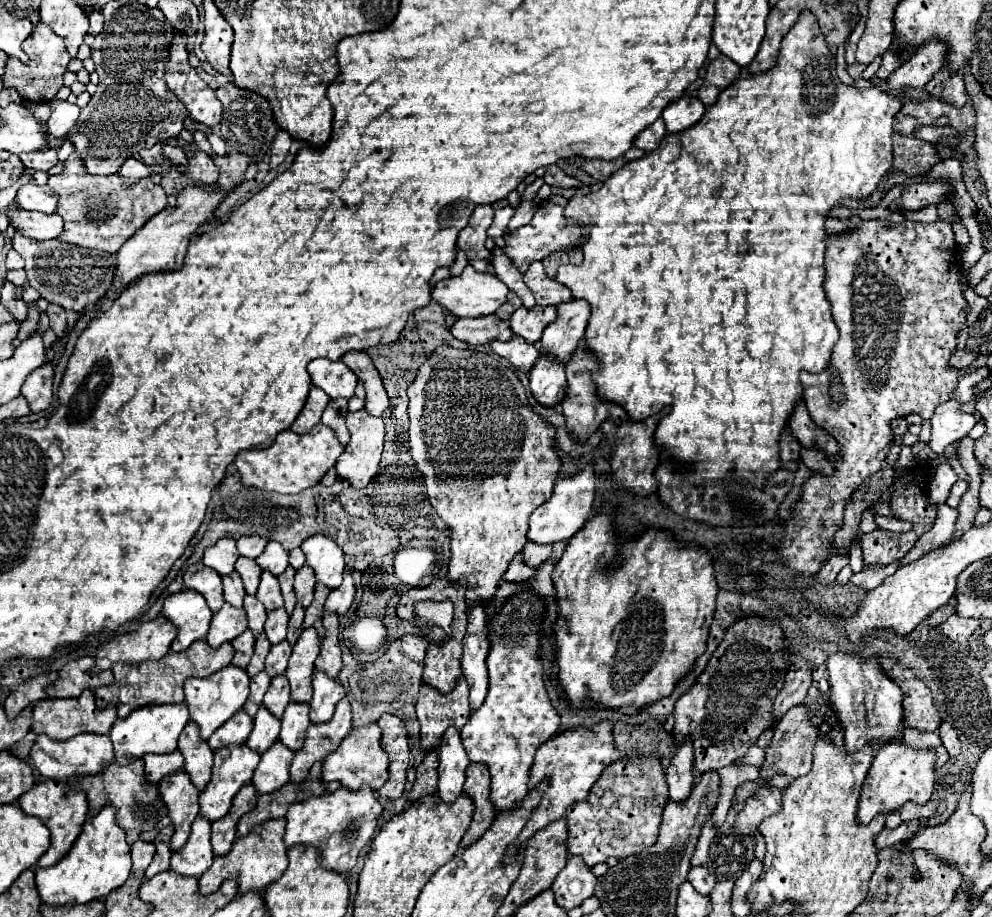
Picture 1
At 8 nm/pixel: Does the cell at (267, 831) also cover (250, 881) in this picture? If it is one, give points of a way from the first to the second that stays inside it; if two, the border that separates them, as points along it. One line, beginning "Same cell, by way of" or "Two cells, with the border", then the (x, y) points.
Same cell, by way of (253, 883)

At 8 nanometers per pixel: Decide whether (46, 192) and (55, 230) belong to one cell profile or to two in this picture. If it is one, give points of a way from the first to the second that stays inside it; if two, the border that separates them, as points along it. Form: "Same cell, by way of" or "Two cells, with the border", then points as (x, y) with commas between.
Two cells, with the border (15, 204), (16, 206), (18, 206), (19, 209), (24, 209), (27, 211), (47, 215), (57, 213)

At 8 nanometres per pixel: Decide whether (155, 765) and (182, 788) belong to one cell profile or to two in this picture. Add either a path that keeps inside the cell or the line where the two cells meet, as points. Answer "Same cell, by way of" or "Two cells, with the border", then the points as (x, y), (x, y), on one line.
Two cells, with the border (159, 783), (160, 780), (168, 776), (168, 774), (171, 774), (172, 772), (175, 772), (176, 770), (179, 770), (180, 768), (184, 767)

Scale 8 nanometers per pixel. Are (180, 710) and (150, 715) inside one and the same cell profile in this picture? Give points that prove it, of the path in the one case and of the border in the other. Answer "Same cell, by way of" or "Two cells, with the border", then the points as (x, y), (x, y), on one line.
Same cell, by way of (157, 715)

